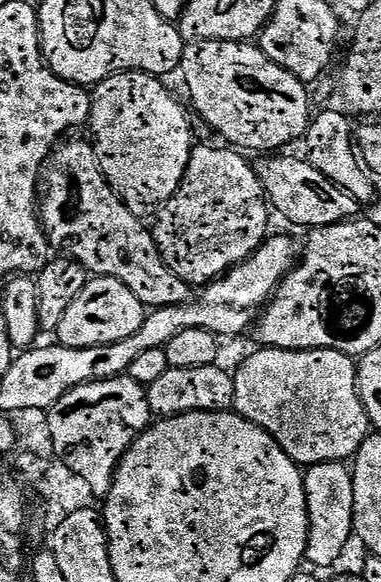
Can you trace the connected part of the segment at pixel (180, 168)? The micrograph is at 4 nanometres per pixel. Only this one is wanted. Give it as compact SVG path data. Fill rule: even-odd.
M119 74L101 80L92 92L88 124L94 127L98 164L112 191L139 218L153 217L172 198L172 194L176 194L188 166L190 150L196 144L195 133L192 128L190 132L190 120L181 102L162 84L165 83L157 76Z

